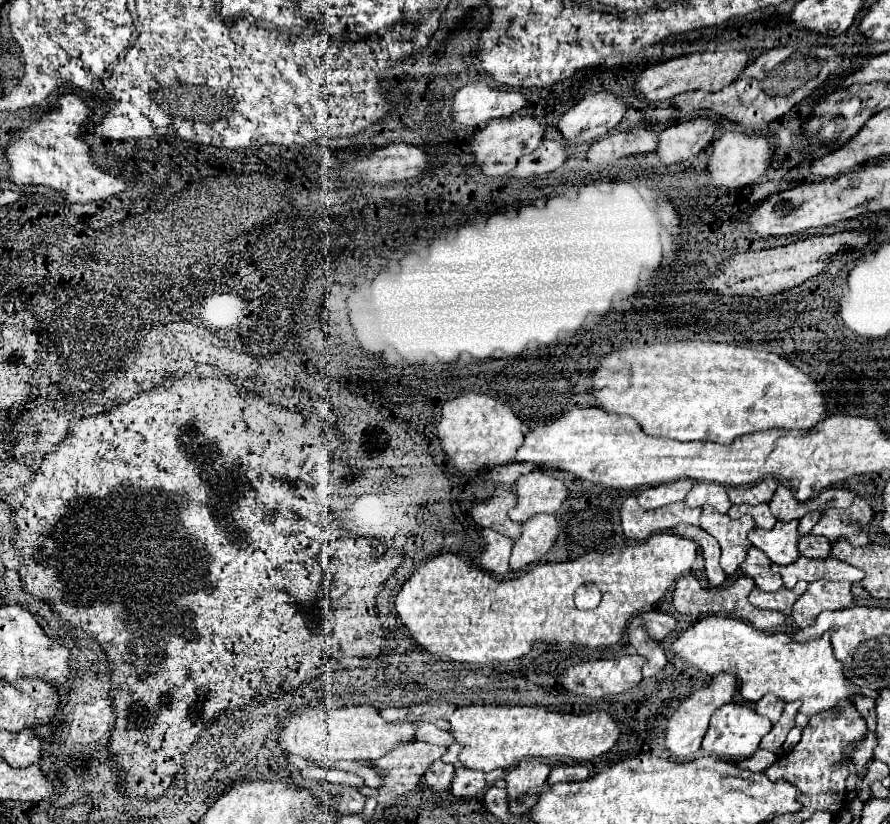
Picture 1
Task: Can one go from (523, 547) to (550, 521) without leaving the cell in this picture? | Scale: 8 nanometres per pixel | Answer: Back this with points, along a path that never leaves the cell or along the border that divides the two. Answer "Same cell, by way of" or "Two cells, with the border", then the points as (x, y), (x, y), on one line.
Same cell, by way of (525, 536)

